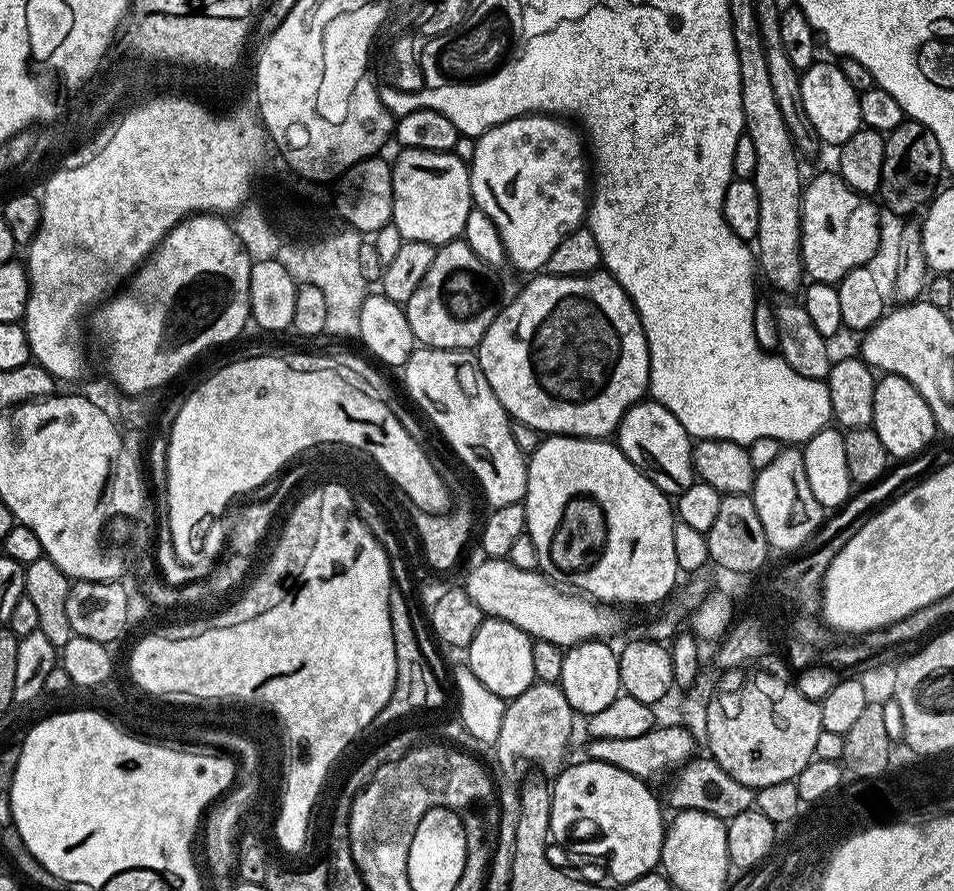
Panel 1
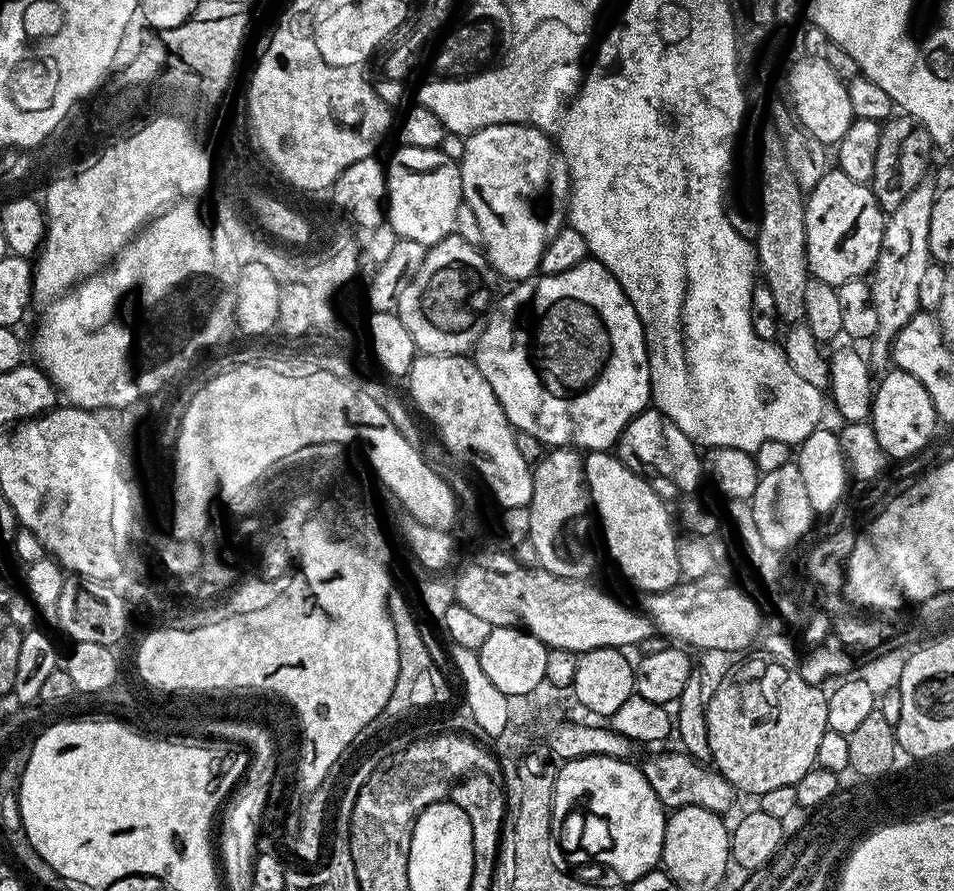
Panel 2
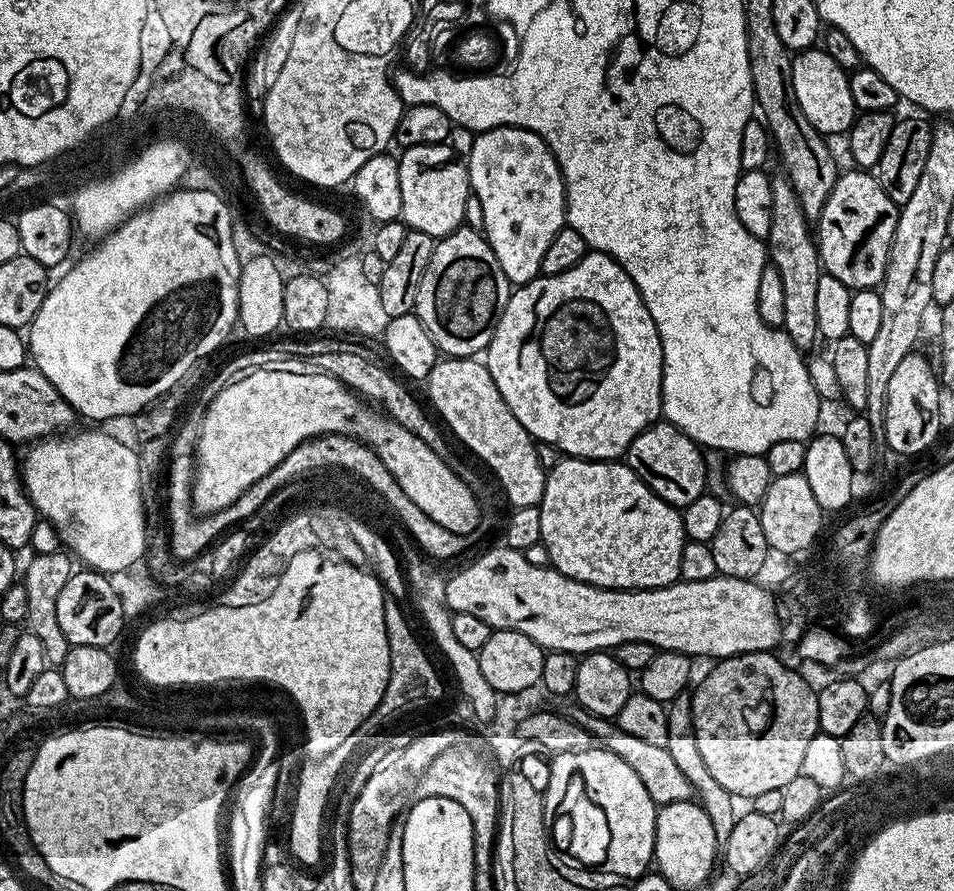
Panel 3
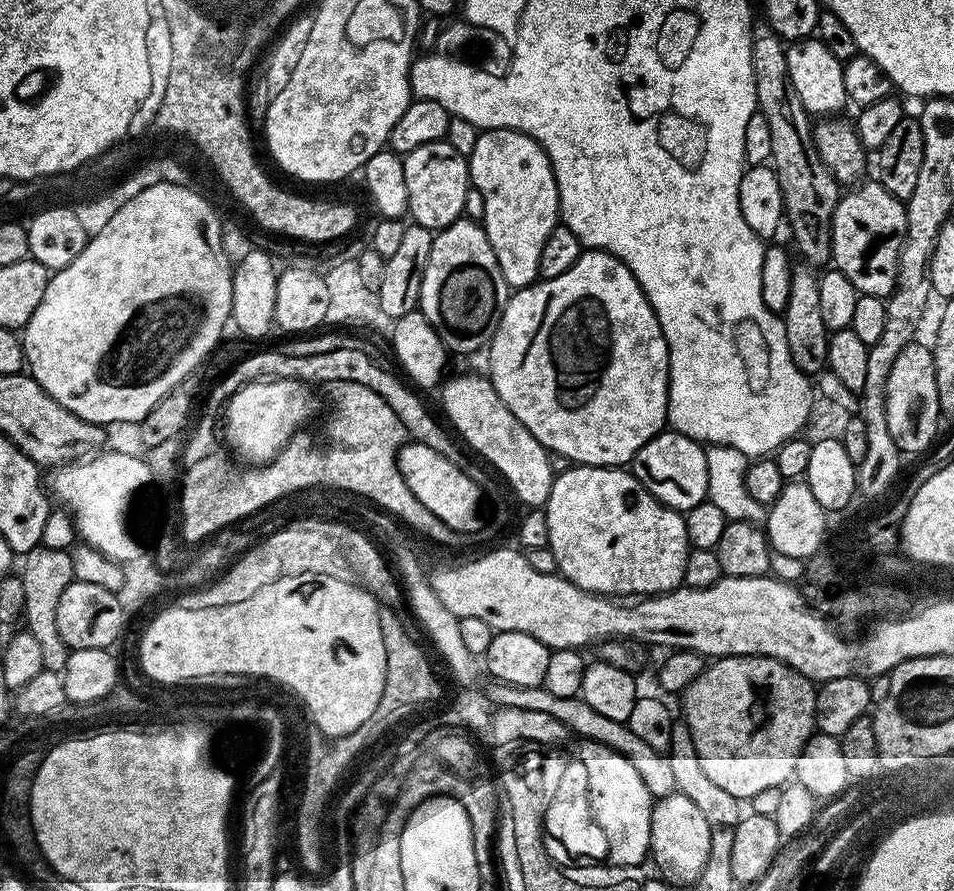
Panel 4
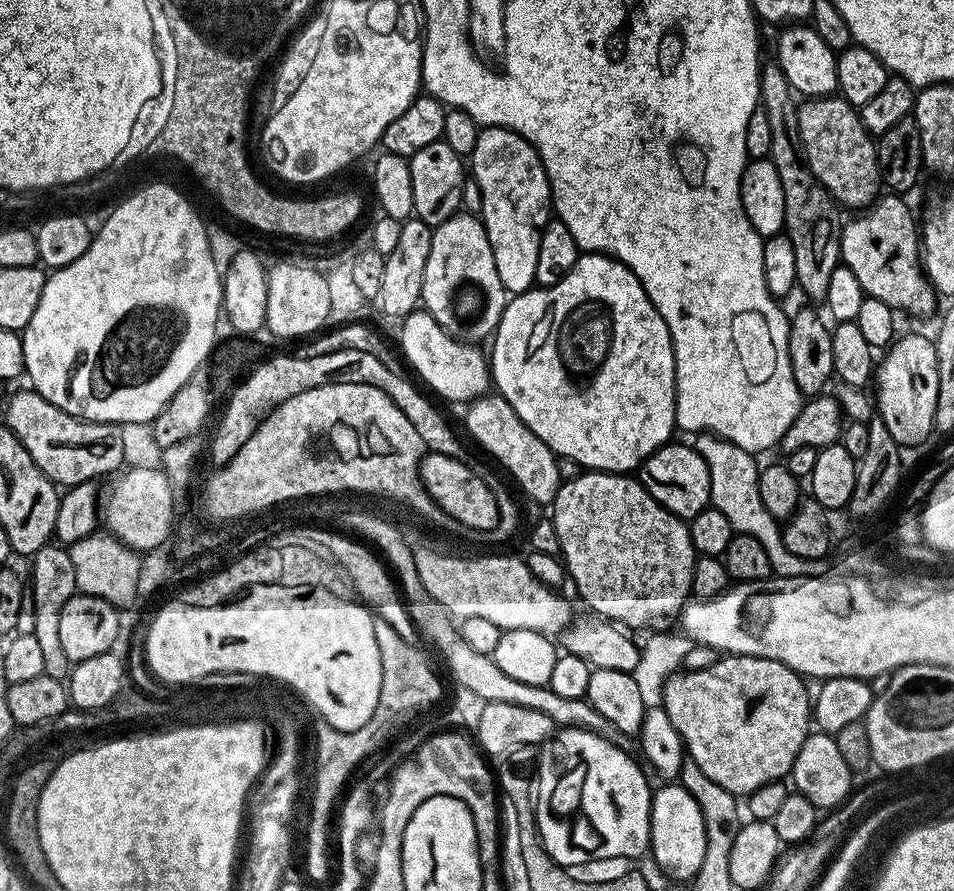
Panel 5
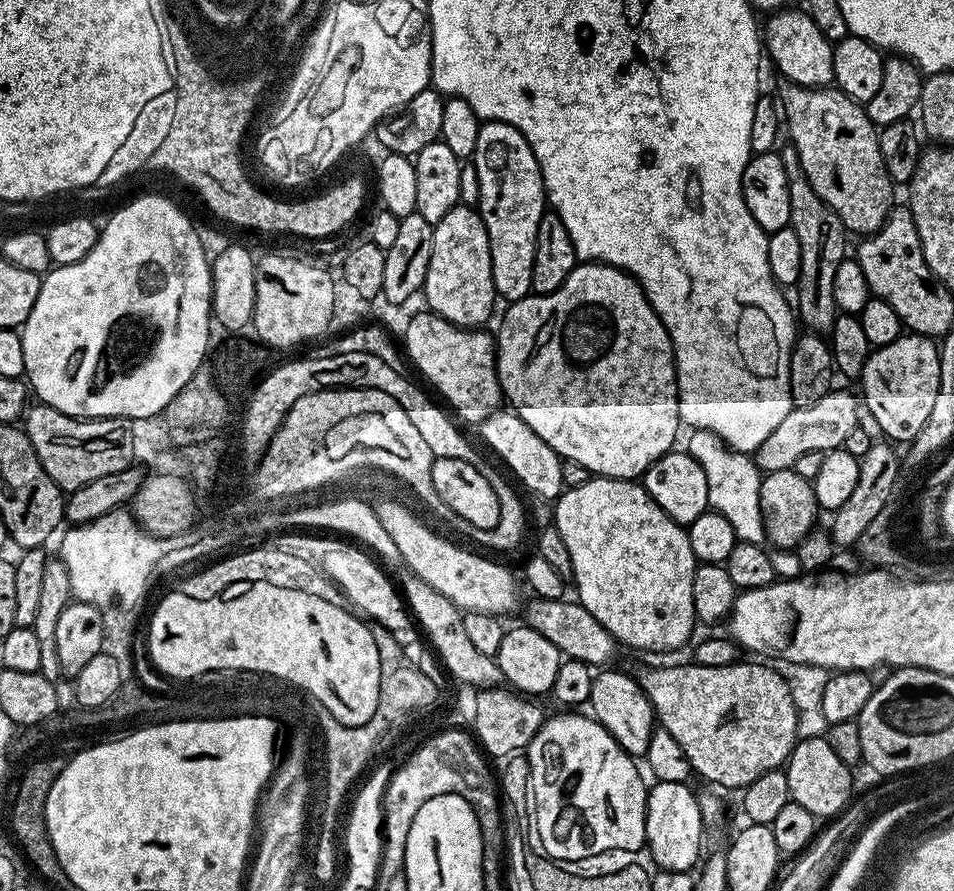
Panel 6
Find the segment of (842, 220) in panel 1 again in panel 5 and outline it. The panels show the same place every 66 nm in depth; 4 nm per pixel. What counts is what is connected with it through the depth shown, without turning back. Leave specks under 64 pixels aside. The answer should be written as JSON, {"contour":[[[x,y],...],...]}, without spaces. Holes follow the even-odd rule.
{"contour":[[[884,194],[840,230],[840,258],[854,270],[865,296],[873,296],[897,313],[928,316],[936,308],[938,293],[928,281],[922,263],[922,236],[903,195]]]}

